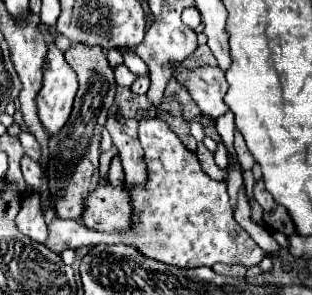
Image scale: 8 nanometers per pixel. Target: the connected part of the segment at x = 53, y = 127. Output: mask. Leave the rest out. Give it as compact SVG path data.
M51 45L43 63L43 83L35 97L39 121L47 131L57 133L67 123L75 93L77 75L73 75L63 53Z

